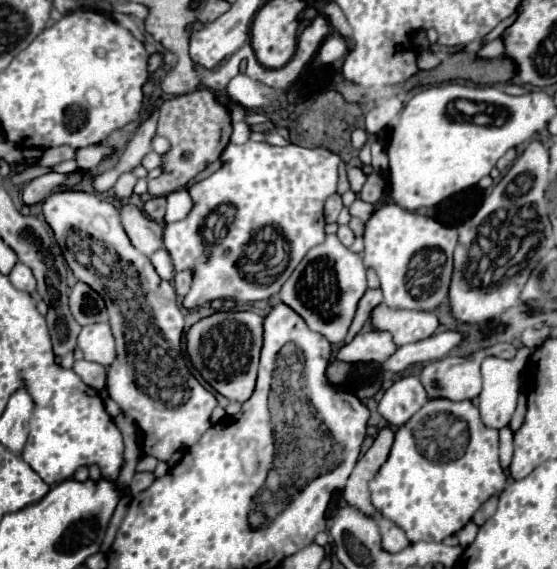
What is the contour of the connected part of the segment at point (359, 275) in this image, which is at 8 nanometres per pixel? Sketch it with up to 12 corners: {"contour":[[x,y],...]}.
{"contour":[[336,235],[310,249],[278,299],[342,345],[368,283]]}

